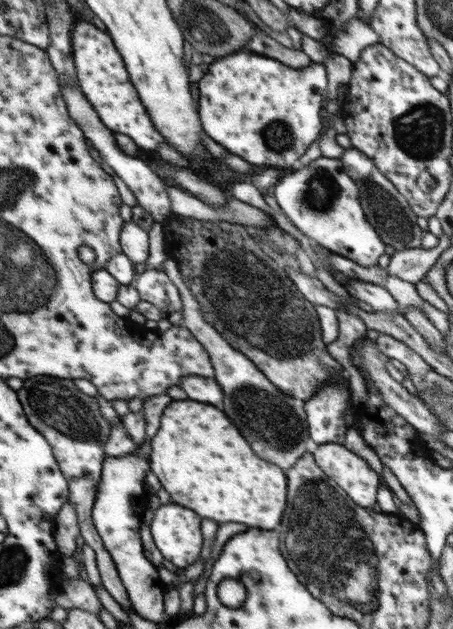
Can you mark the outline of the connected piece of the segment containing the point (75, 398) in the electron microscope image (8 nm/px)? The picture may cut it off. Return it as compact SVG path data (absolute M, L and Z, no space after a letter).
M44 375L33 376L23 382L23 388L17 394L19 394L19 402L23 404L27 421L51 445L60 471L68 484L68 502L73 504L72 507L75 509L80 536L84 538L84 544L91 546L95 551L102 585L112 594L123 610L129 612L133 608L126 588L123 586L115 563L107 552L91 516L101 481L102 464L106 457L103 446L110 437L112 426L101 416L97 397L91 397L79 391L74 380Z

